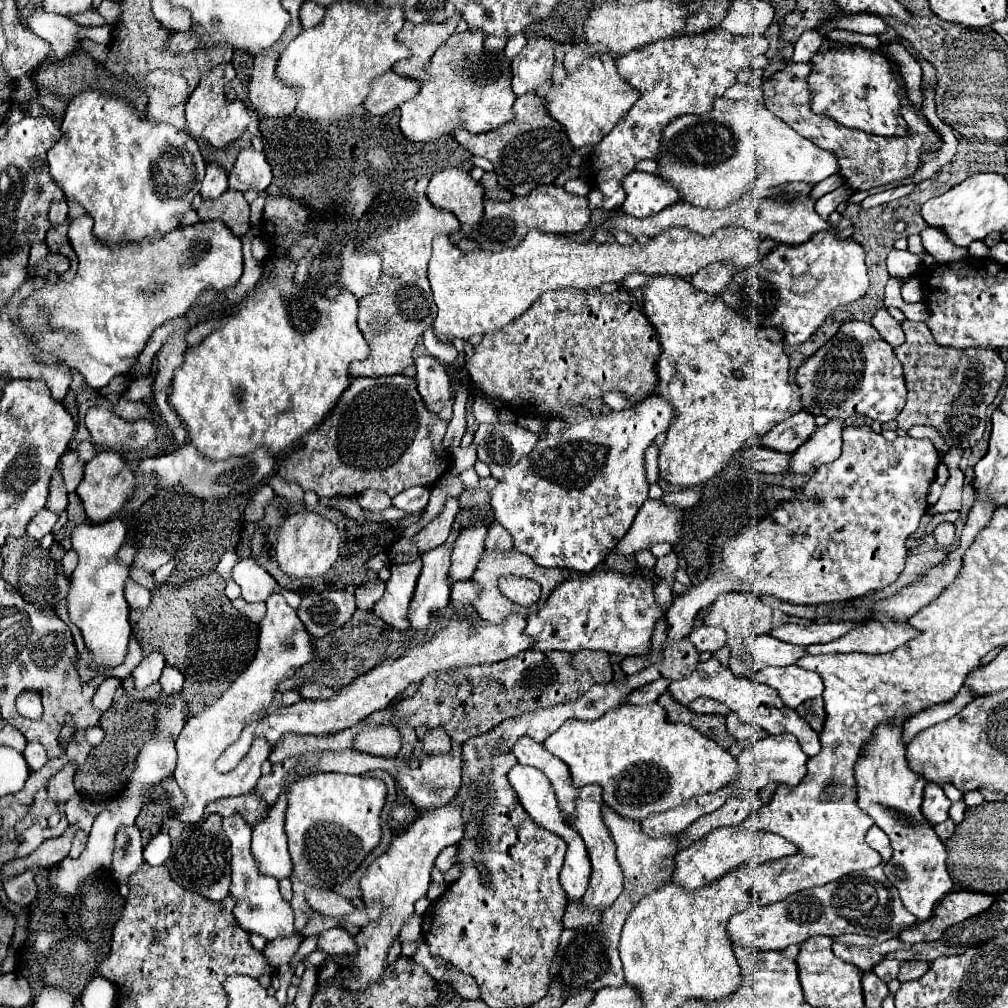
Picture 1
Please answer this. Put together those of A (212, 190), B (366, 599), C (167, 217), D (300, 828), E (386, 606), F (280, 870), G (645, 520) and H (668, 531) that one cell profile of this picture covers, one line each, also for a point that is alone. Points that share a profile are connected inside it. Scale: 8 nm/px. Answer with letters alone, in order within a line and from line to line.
A
B
C
D
E
F
G H

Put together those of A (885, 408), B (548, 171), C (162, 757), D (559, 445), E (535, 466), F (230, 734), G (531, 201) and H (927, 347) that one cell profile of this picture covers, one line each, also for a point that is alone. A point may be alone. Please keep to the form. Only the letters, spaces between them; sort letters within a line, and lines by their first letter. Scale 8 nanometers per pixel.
A
B
C
D E
F
G
H

